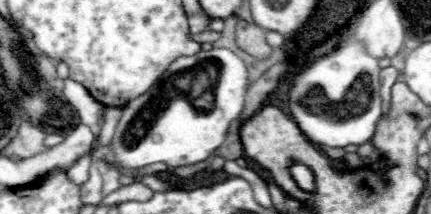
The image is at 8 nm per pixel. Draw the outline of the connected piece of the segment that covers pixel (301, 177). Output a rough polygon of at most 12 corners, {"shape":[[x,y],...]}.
{"shape":[[296,172],[296,182],[302,190],[314,192],[314,176]]}

